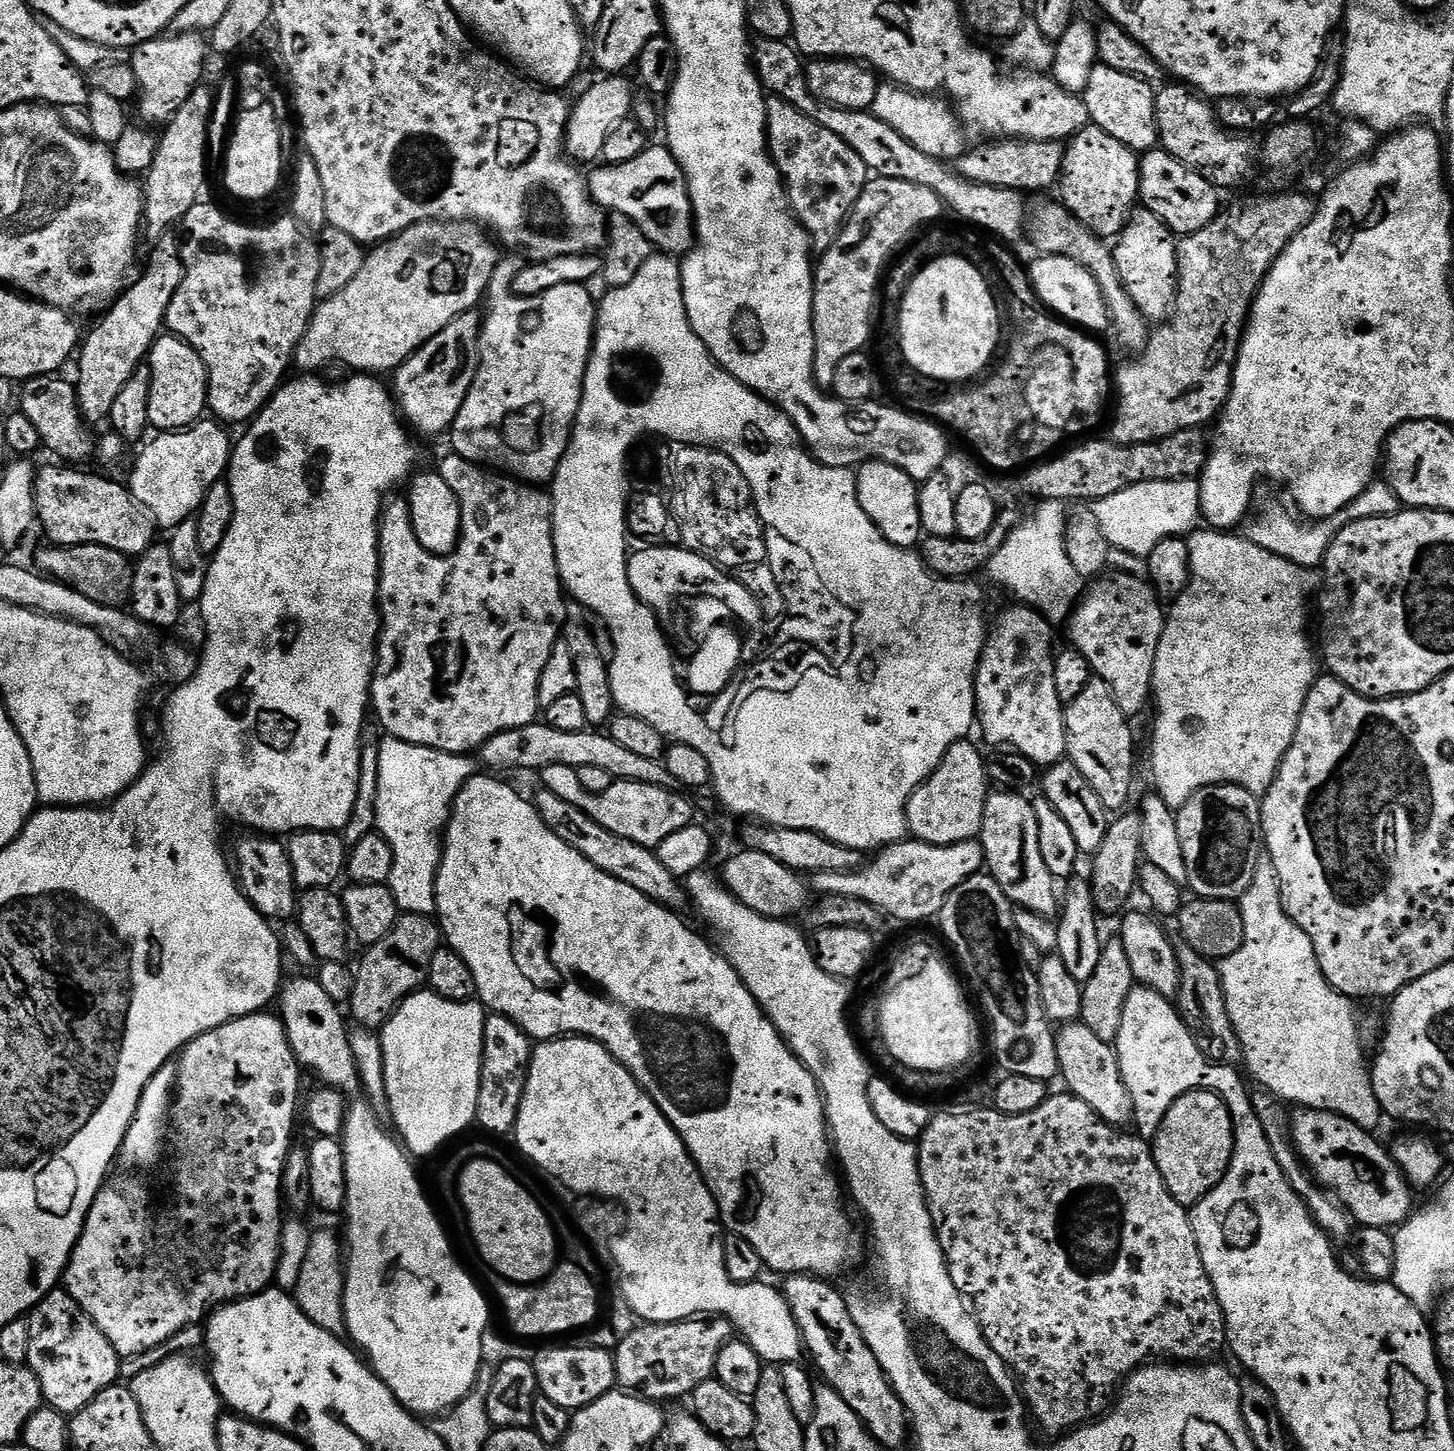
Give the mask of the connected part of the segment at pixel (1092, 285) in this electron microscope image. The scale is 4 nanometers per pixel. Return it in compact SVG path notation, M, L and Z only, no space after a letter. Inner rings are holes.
M1045 256L1030 264L1030 284L1040 295L1039 303L1045 309L1051 310L1057 317L1067 323L1092 334L1109 327L1108 307L1102 298L1102 290L1098 282L1094 282L1092 275L1071 256ZM1053 308L1053 309L1052 309Z

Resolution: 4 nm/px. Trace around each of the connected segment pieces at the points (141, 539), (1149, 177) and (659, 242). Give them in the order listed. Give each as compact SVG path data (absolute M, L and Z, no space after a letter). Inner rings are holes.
M60 466L64 468L43 468L41 467L36 473L36 481L34 482L34 502L36 503L36 518L39 527L44 527L44 532L49 536L51 543L56 546L82 546L83 544L97 544L98 546L110 547L120 552L127 558L138 558L147 548L152 547L154 537L152 537L152 528L154 529L153 521L150 519L147 512L140 507L136 499L132 497L131 491L123 483L115 484L112 480L107 480L104 476L87 476L86 473L80 472L84 470L77 470L72 466Z
M1153 150L1140 156L1140 199L1177 237L1189 236L1205 228L1222 211L1221 193L1202 174L1194 174L1178 158L1163 150Z
M652 144L629 162L598 167L586 179L588 194L601 209L630 218L659 251L680 256L691 249L695 220L688 183L680 164L665 145Z

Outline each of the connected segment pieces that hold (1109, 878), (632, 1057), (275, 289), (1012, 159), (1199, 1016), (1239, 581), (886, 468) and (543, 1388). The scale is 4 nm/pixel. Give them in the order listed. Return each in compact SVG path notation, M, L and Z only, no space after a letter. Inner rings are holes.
M1125 811L1109 823L1106 838L1102 838L1102 846L1098 846L1098 850L1091 857L1090 883L1097 913L1104 915L1105 912L1106 915L1112 916L1115 912L1123 913L1129 907L1128 899L1131 898L1132 892L1134 896L1138 888L1138 873L1142 863L1141 846L1142 818L1139 811Z
M481 774L473 775L472 779L464 783L464 787L460 789L460 793L456 795L456 803L452 805L452 814L448 821L448 827L442 837L440 872L436 875L435 910L435 915L438 917L440 930L447 947L453 948L462 958L462 962L466 962L466 966L470 966L470 974L474 974L476 996L478 997L479 1003L483 1004L489 1013L510 1018L526 1035L532 1037L533 1041L543 1042L545 1040L554 1040L563 1038L569 1034L587 1036L590 1040L597 1040L617 1062L622 1066L626 1066L626 1070L630 1070L632 1077L639 1082L640 1089L653 1100L658 1106L658 1110L662 1110L662 1114L668 1119L670 1126L674 1126L674 1130L682 1138L682 1142L685 1146L688 1147L688 1152L692 1155L696 1169L702 1174L706 1186L712 1191L713 1198L716 1199L716 1208L720 1211L721 1225L723 1225L731 1235L746 1238L746 1242L750 1242L750 1246L754 1246L754 1250L758 1250L758 1258L762 1258L765 1269L771 1270L771 1268L773 1268L776 1272L784 1272L783 1274L807 1274L821 1278L836 1278L832 1276L838 1275L839 1272L846 1271L847 1268L854 1267L864 1256L864 1244L860 1241L860 1236L856 1233L856 1228L852 1225L852 1220L848 1217L847 1210L844 1209L844 1200L846 1204L846 1192L842 1187L841 1177L834 1167L834 1148L830 1143L830 1129L828 1126L828 1118L824 1115L824 1096L820 1093L820 1085L817 1084L815 1078L812 1077L810 1069L806 1067L805 1064L795 1056L791 1048L789 1048L783 1036L780 1035L780 1031L768 1021L768 1013L761 1008L760 1003L752 997L750 990L741 982L740 975L732 968L728 957L721 954L717 949L716 953L698 933L691 932L691 930L676 917L679 915L677 915L673 909L666 908L663 904L656 904L650 898L646 898L646 894L634 890L634 886L626 886L626 882L618 882L618 878L614 878L610 874L598 870L598 866L594 866L594 862L582 858L582 854L578 854L578 850L574 850L574 846L562 842L562 838L558 838L558 834L554 834L554 830L550 830L546 826L546 822L542 822L542 818L536 812L536 805L531 799L523 800L510 785L503 784L503 782L500 781L503 779L497 778L495 775L480 775Z
M197 202L187 212L182 221L183 228L188 235L180 244L184 277L182 286L178 286L170 302L164 322L167 331L179 340L185 340L206 366L207 411L225 425L243 425L271 400L285 379L288 364L290 368L293 363L296 347L304 337L318 303L316 283L320 250L313 241L311 244L307 240L305 229L291 218L276 220L269 228L251 228L223 216L214 205L204 202Z
M1001 139L999 142L988 142L985 148L976 148L967 154L959 157L958 172L961 176L965 176L970 182L978 182L982 186L998 186L999 188L1009 188L1021 194L1029 194L1028 192L1036 192L1032 194L1040 194L1043 188L1057 187L1060 171L1064 168L1064 157L1066 148L1063 143L1055 140L1006 140Z
M1186 943L1177 947L1176 958L1180 967L1178 1011L1198 1050L1213 1064L1243 1065L1242 1046L1238 1042L1234 1022L1230 1022L1230 1010L1226 1010L1226 994L1222 990L1219 967Z
M1224 530L1200 531L1193 531L1187 537L1188 589L1167 609L1152 675L1154 708L1156 704L1156 725L1152 728L1152 780L1156 783L1155 791L1164 799L1166 806L1174 810L1179 810L1198 790L1211 788L1214 784L1237 784L1247 792L1253 792L1257 798L1263 797L1274 782L1280 759L1294 742L1302 706L1306 706L1306 698L1318 679L1318 656L1312 653L1312 644L1308 641L1308 592L1304 589L1305 573L1300 565L1278 554L1270 554L1270 550L1262 550L1262 546L1250 542L1243 535L1232 536L1236 534Z
M873 458L865 460L855 469L856 493L862 510L878 526L882 538L899 548L915 549L922 539L924 527L920 517L920 489L917 481L910 478L898 466L887 464L885 460Z
M544 1348L531 1357L539 1395L569 1410L590 1406L617 1387L614 1355L604 1348Z

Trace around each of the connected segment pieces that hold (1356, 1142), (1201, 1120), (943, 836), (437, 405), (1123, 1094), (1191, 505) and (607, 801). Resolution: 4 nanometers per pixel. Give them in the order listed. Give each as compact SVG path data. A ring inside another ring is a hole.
M1300 1108L1291 1113L1290 1135L1292 1143L1296 1146L1296 1153L1306 1165L1308 1171L1329 1193L1338 1197L1340 1203L1352 1215L1352 1219L1357 1225L1365 1228L1392 1230L1403 1224L1413 1214L1412 1195L1414 1195L1414 1189L1412 1185L1409 1184L1404 1173L1396 1164L1391 1151L1387 1147L1383 1148L1372 1137L1375 1135L1369 1129L1360 1128L1354 1122L1350 1122L1333 1112Z
M1196 1089L1171 1104L1157 1128L1151 1149L1171 1196L1179 1205L1192 1208L1216 1188L1228 1172L1235 1145L1233 1118L1224 1100L1216 1092Z
M966 739L950 746L940 765L908 799L908 830L915 839L934 846L950 846L979 837L990 791L989 765L984 764L983 754L972 743Z
M479 311L463 312L450 322L434 338L430 338L422 347L395 369L396 388L394 387L394 403L402 417L403 423L413 433L421 432L424 436L440 436L449 431L456 420L458 410L462 410L462 402L466 402L466 394L476 377L476 366L480 363L480 325L482 316Z
M1073 1022L1065 1024L1055 1033L1056 1057L1060 1063L1059 1075L1068 1083L1067 1091L1082 1098L1090 1110L1098 1113L1107 1124L1124 1126L1132 1120L1132 1099L1122 1082L1120 1063L1113 1045L1102 1042L1090 1031L1090 1026Z
M1195 479L1146 481L1118 490L1116 494L1091 505L1102 534L1113 549L1121 548L1132 556L1146 558L1158 542L1171 536L1187 537L1201 523L1200 486Z
M551 764L545 768L539 769L538 777L542 783L543 791L550 794L558 794L562 802L570 802L570 806L578 806L598 826L606 826L610 834L618 834L618 838L630 838L630 842L638 842L642 846L655 850L659 844L666 842L670 834L678 834L687 824L693 823L692 804L684 796L679 796L679 791L663 788L662 786L650 786L646 782L630 782L629 780L613 780L610 790L605 792L587 792L580 781L579 771L575 768L567 768L561 764Z

